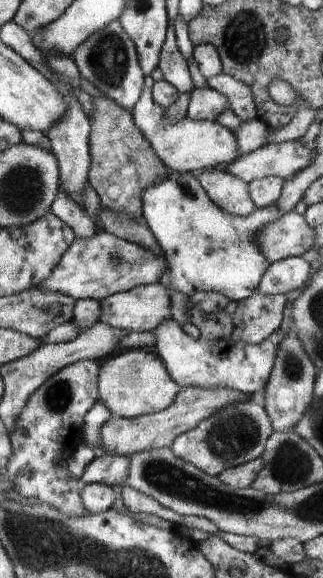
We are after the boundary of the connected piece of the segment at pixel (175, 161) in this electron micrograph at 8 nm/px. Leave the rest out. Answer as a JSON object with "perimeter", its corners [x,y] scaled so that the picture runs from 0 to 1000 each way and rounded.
{"perimeter":[[[455,131],[452,154],[443,156],[443,166],[430,171],[418,190],[409,190],[409,197],[430,225],[455,235],[455,242],[467,246],[467,253],[523,292],[560,301],[616,299],[641,292],[715,287],[715,280],[752,273],[752,260],[740,260],[740,239],[728,239],[728,230],[681,211],[647,211],[647,208],[616,211],[582,201],[560,211],[517,211],[517,192],[467,166],[480,142],[474,131]]]}

